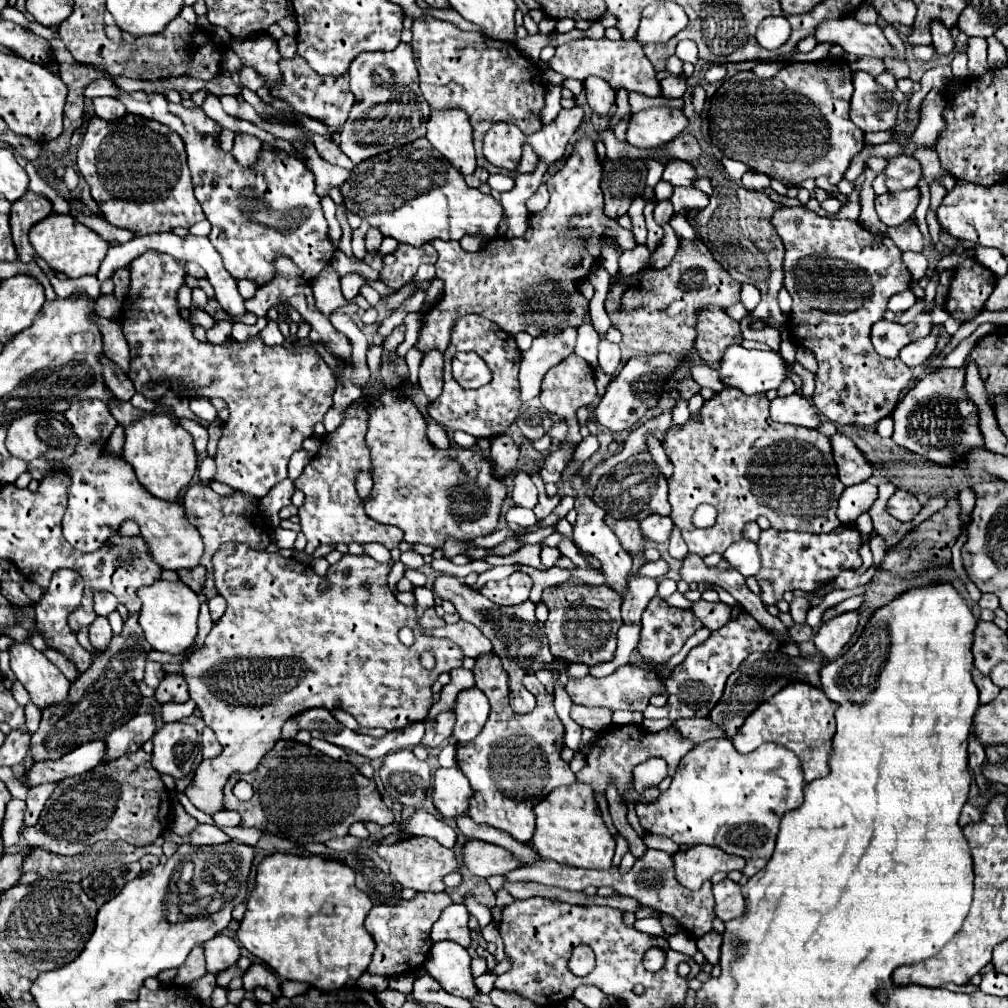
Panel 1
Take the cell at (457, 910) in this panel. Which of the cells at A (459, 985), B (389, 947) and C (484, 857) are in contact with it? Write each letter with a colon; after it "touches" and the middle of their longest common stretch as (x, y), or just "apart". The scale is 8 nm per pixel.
A: touches (452, 941)
B: touches (437, 920)
C: apart

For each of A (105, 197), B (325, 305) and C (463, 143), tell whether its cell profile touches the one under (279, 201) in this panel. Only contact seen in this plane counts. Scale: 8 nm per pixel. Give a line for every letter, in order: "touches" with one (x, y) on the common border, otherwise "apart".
A: touches (185, 152)
B: touches (321, 270)
C: apart

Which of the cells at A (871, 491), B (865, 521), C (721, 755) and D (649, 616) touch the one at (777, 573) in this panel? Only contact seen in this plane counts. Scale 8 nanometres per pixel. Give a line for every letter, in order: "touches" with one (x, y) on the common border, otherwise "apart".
A: touches (847, 524)
B: touches (859, 532)
C: apart
D: apart

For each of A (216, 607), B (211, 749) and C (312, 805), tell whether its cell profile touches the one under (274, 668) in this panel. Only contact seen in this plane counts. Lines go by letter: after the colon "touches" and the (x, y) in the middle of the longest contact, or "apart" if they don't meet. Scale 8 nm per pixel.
A: touches (225, 607)
B: touches (217, 740)
C: touches (245, 773)

